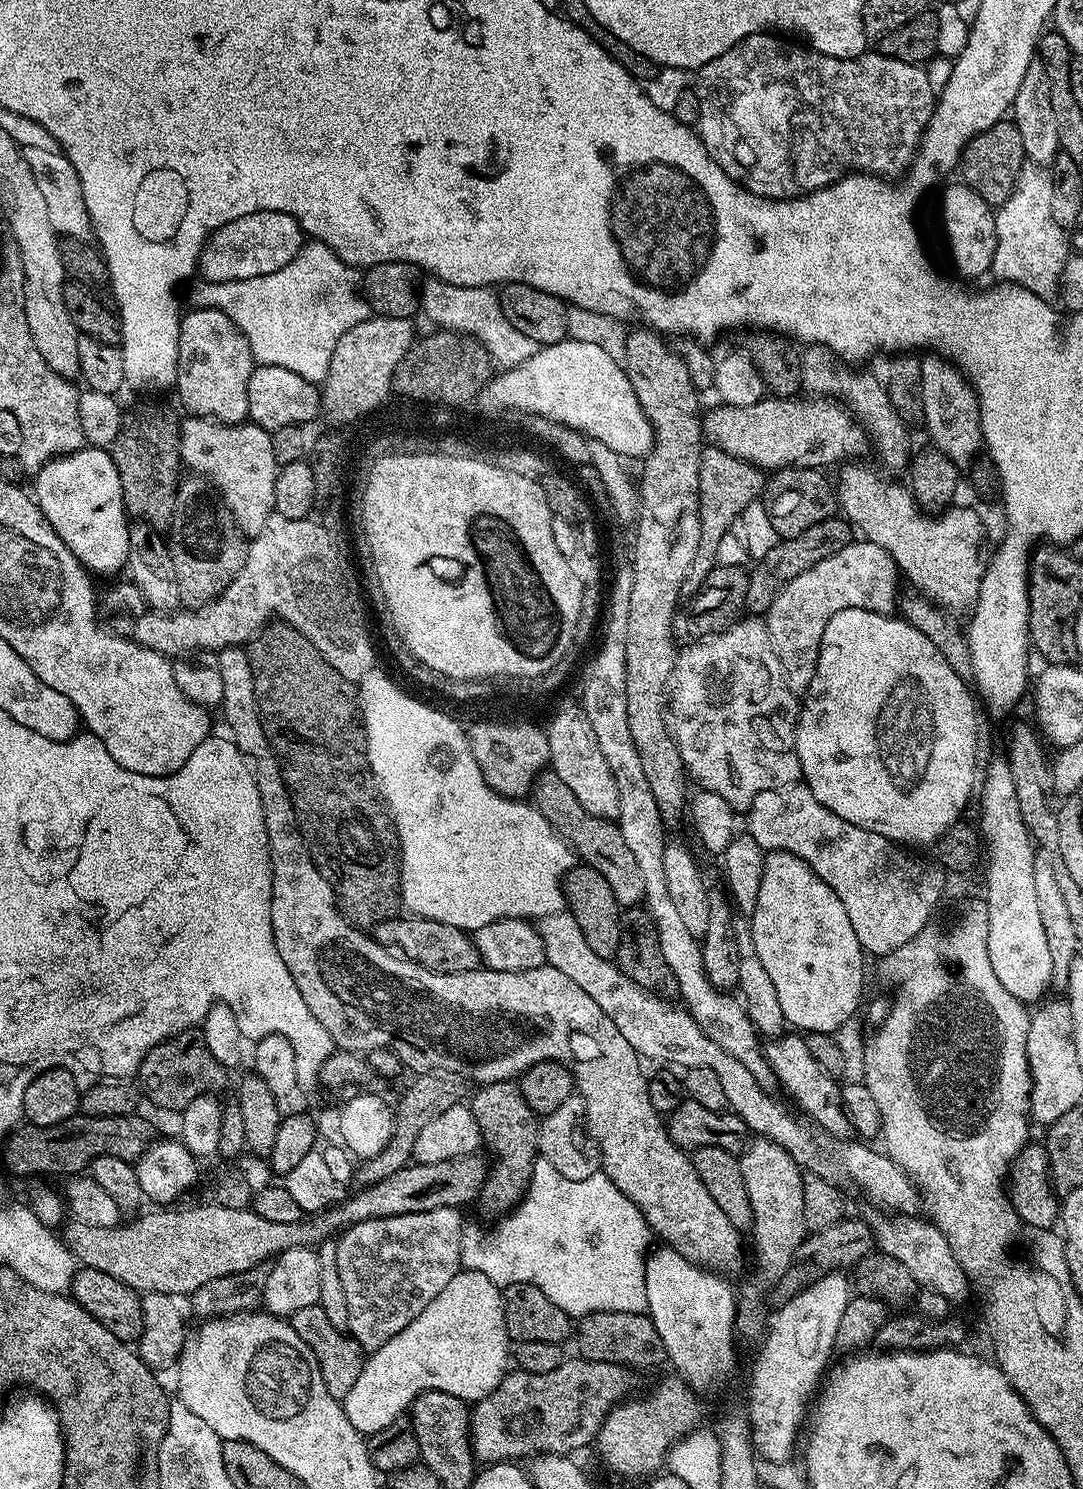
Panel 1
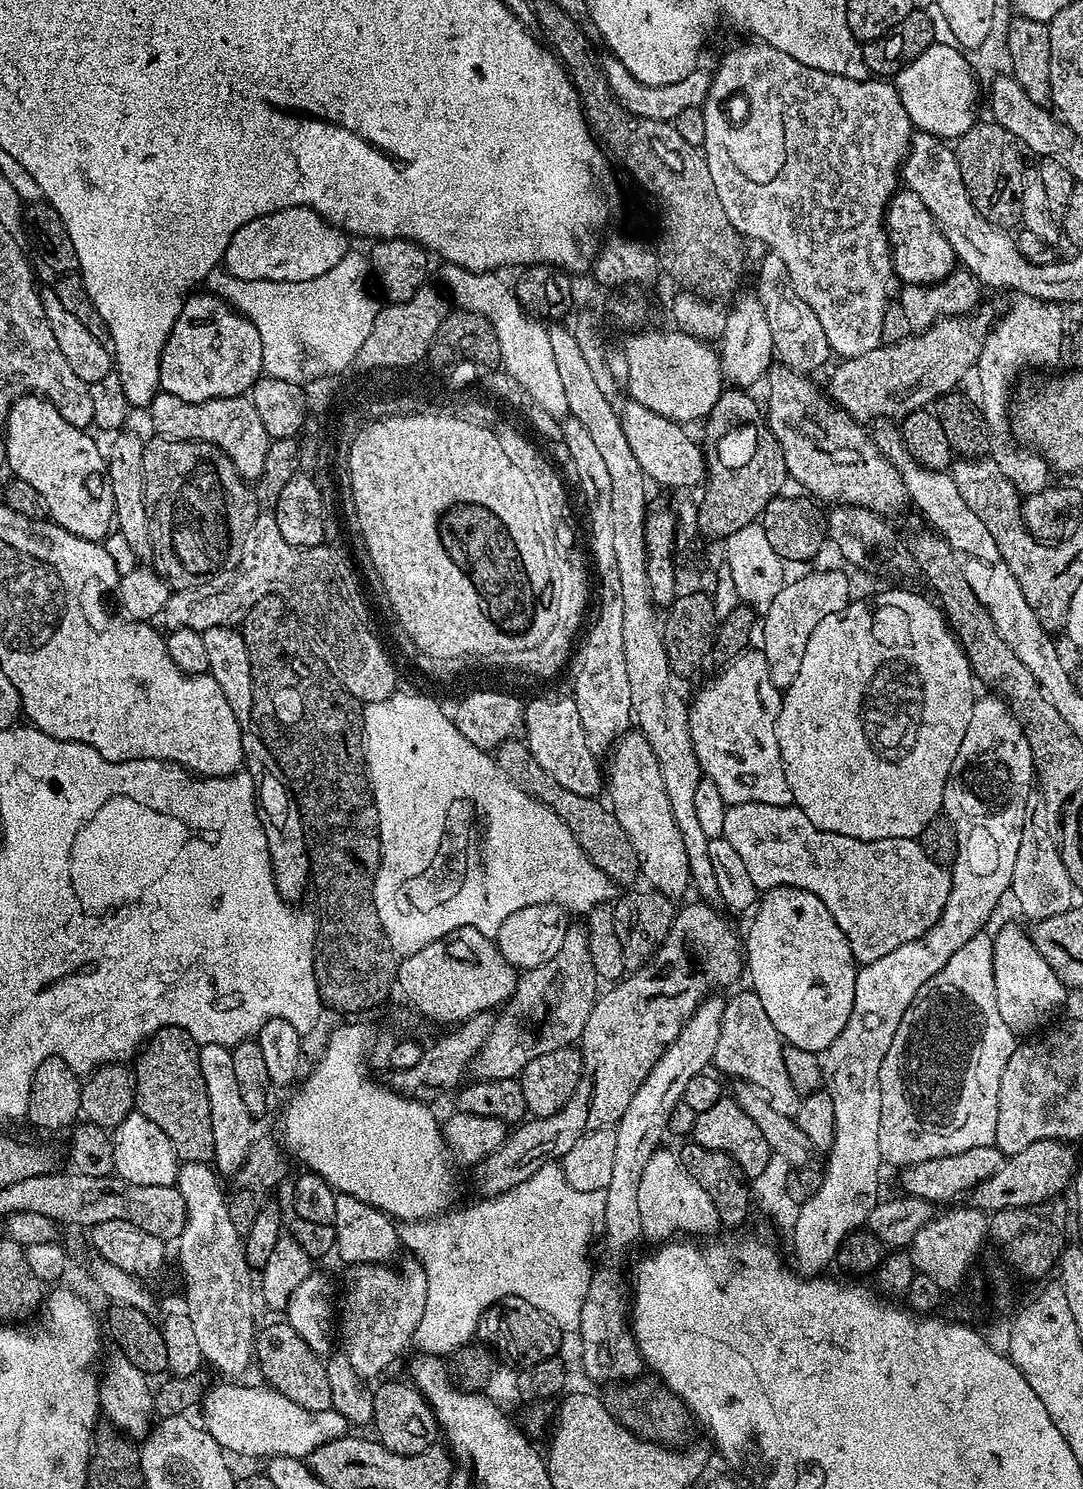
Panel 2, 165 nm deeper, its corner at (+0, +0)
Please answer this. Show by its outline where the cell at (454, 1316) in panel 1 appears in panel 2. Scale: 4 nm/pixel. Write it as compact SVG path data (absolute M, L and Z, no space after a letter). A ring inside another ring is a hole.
M220 1382L212 1389L207 1389L200 1402L200 1409L204 1414L203 1427L227 1453L242 1454L250 1458L262 1458L262 1460L274 1456L294 1457L305 1459L320 1445L328 1441L337 1440L347 1433L348 1421L342 1413L334 1408L320 1411L308 1411L291 1402L276 1389L261 1384L262 1386L246 1386L244 1382Z

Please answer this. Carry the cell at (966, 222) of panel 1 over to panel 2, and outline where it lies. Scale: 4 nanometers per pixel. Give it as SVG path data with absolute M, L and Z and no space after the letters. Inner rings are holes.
M900 190L889 200L884 209L884 227L888 234L888 247L892 250L892 271L897 281L904 284L925 283L924 276L924 239L928 236L928 276L929 281L944 279L957 267L956 254L942 230L933 223L933 218L918 194Z

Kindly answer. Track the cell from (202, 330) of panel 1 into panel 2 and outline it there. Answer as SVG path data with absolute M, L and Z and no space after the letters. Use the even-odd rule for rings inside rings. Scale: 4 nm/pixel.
M211 294L199 295L189 296L170 330L160 359L160 391L174 394L174 398L182 398L182 402L206 402L214 398L245 395L264 372L262 338L258 330L254 330L254 322L234 311L226 301Z

